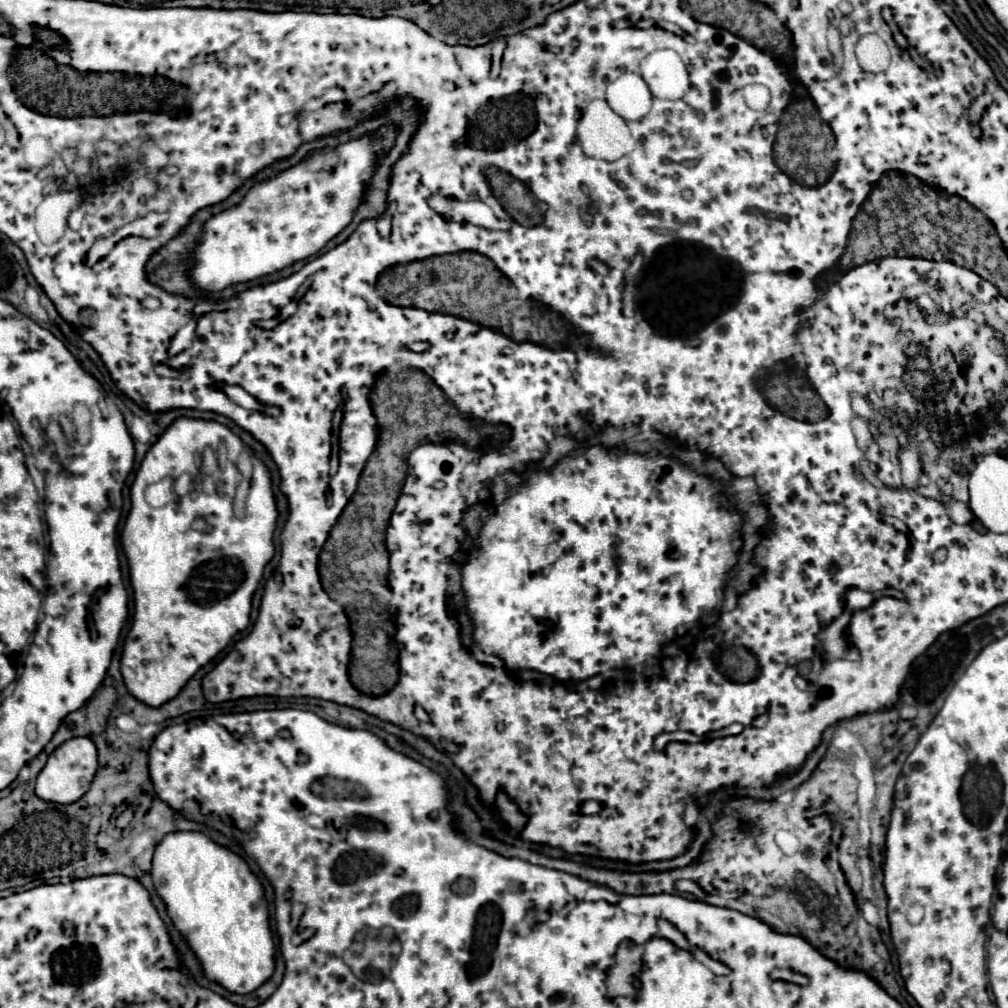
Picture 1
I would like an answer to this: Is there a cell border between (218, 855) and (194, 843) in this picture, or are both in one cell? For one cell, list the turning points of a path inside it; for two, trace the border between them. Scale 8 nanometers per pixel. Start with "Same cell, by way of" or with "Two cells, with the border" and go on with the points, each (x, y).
Same cell, by way of (205, 853)

